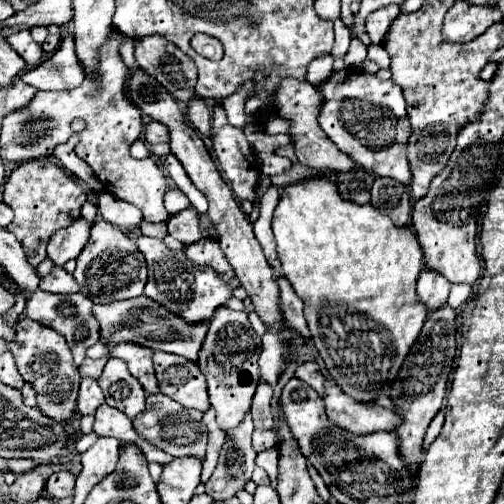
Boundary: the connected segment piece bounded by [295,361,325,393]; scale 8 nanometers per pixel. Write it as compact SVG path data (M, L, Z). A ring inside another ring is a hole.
M309 361L309 363L305 363L305 365L299 365L297 371L295 371L295 375L297 375L299 379L307 381L311 387L317 387L319 393L321 393L321 391L325 393L325 377L321 375L321 371L319 371L319 367L317 367L315 361ZM313 381L317 381L317 383L313 385Z

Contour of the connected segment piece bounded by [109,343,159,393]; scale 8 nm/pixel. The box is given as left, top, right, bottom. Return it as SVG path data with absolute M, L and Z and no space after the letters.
M121 343L121 345L109 345L109 349L113 357L127 361L129 371L139 379L139 383L147 393L159 391L155 371L153 371L153 361L151 361L153 351L149 347L141 347L135 343Z

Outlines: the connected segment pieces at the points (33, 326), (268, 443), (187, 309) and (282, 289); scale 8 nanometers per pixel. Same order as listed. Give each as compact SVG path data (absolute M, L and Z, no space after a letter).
M23 317L17 325L17 337L11 343L9 351L13 353L23 379L35 385L39 411L51 415L53 419L67 421L77 407L75 399L77 399L81 377L77 367L73 365L73 355L63 335L59 335L57 331L51 331L51 327L45 327L41 323L35 323Z
M255 429L253 431L253 449L259 453L259 451L271 449L271 447L275 447L275 431Z
M139 235L135 237L135 245L145 255L149 267L149 281L145 285L145 295L155 299L157 303L163 303L171 313L183 315L189 323L211 319L213 311L219 305L223 305L229 297L233 297L235 287L239 287L239 281L235 277L225 281L213 269L199 267L197 263L189 261L185 251L169 249L161 239Z
M277 275L277 285L279 285L279 303L281 303L281 317L289 327L295 327L305 339L309 339L307 323L303 319L303 303L295 295L293 287L287 283L285 277Z

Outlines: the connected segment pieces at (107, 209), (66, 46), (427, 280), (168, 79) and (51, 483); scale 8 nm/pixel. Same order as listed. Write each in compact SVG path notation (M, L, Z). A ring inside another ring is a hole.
M105 189L97 193L97 207L99 207L99 213L103 215L105 221L109 221L109 223L113 223L121 229L139 227L141 221L143 221L143 215L135 205L121 201L121 199L115 199Z
M65 37L51 59L23 73L21 79L41 91L65 91L79 87L85 79L85 67L75 53L73 37Z
M429 267L421 269L417 279L417 295L423 299L423 303L427 303L429 309L441 307L449 297L449 289L451 283L443 275L439 275L437 271L429 271Z
M147 35L137 39L135 59L137 65L155 77L175 99L187 101L195 95L195 63L163 35Z
M55 471L47 483L45 489L53 499L63 499L63 497L73 497L73 473L71 471ZM63 473L63 475L61 475Z

